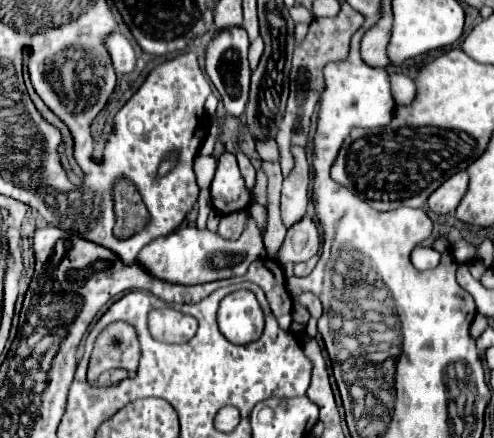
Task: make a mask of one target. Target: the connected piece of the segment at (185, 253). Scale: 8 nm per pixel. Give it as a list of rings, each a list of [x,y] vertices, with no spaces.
[[[249,214],[248,226],[238,240],[224,240],[214,232],[186,226],[182,230],[172,232],[170,236],[158,238],[148,246],[144,246],[136,260],[142,268],[148,268],[148,274],[152,274],[158,280],[166,280],[170,284],[194,286],[230,276],[242,276],[248,270],[248,266],[258,258],[266,258],[266,250],[262,244],[260,230]]]

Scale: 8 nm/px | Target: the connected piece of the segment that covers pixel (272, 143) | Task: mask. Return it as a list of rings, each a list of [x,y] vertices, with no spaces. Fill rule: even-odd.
[[[254,140],[254,142],[256,142],[256,152],[260,154],[262,160],[280,160],[276,140]]]

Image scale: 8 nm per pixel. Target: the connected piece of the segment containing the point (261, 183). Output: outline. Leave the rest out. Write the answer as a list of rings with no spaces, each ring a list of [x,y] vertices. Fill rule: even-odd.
[[[258,170],[258,178],[256,178],[256,186],[252,190],[252,198],[254,198],[254,202],[258,202],[266,208],[266,176],[262,174],[262,170]]]

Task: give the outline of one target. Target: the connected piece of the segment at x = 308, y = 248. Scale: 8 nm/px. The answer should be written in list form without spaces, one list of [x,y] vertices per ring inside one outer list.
[[[310,214],[296,224],[296,228],[290,228],[286,234],[286,240],[278,252],[278,262],[280,264],[298,264],[298,262],[308,262],[314,254],[318,254],[320,248],[320,238],[318,238],[318,226]]]

